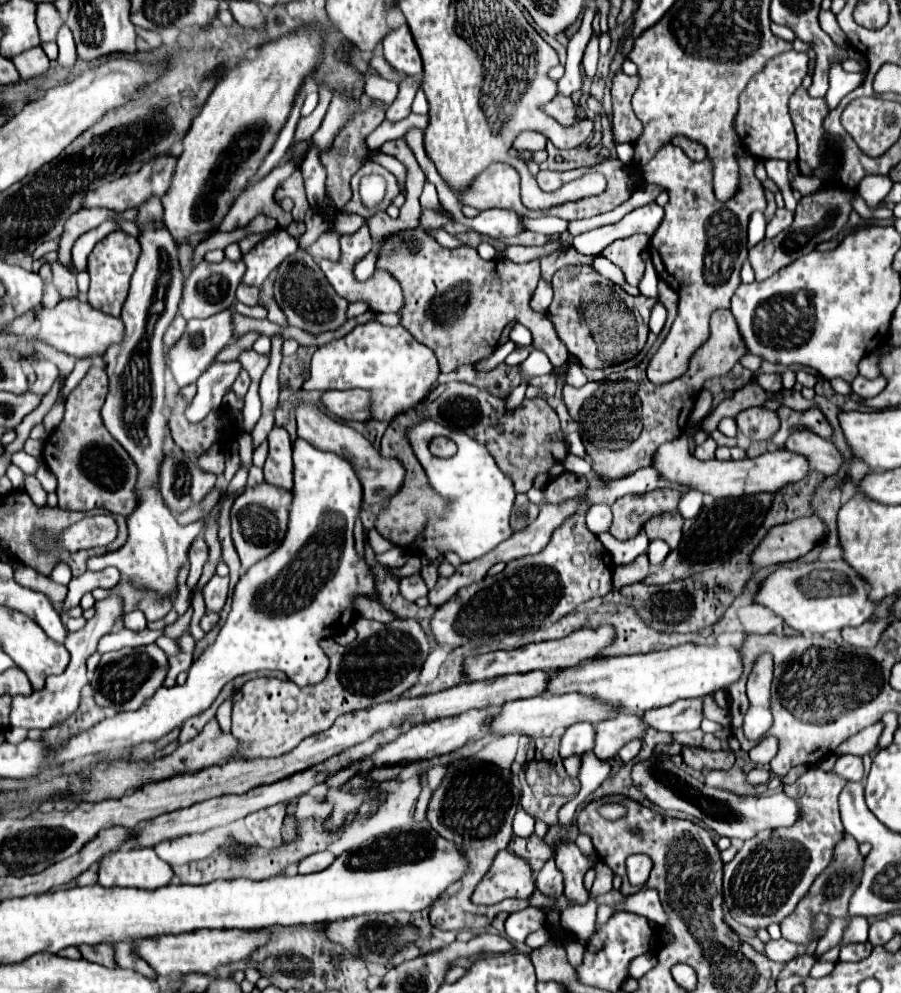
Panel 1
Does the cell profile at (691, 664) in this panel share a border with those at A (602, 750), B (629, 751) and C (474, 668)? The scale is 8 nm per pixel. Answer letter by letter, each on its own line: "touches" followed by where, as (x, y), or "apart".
A: touches (632, 712)
B: apart
C: touches (574, 665)

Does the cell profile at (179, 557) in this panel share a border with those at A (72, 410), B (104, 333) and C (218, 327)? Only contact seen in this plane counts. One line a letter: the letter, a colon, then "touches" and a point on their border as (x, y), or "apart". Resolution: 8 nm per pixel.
A: touches (116, 439)
B: touches (117, 342)
C: touches (166, 361)

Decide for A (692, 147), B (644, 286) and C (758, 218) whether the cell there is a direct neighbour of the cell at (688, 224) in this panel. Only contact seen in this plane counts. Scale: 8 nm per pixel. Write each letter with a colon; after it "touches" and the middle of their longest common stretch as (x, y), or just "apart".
A: touches (685, 153)
B: touches (654, 268)
C: touches (746, 236)

